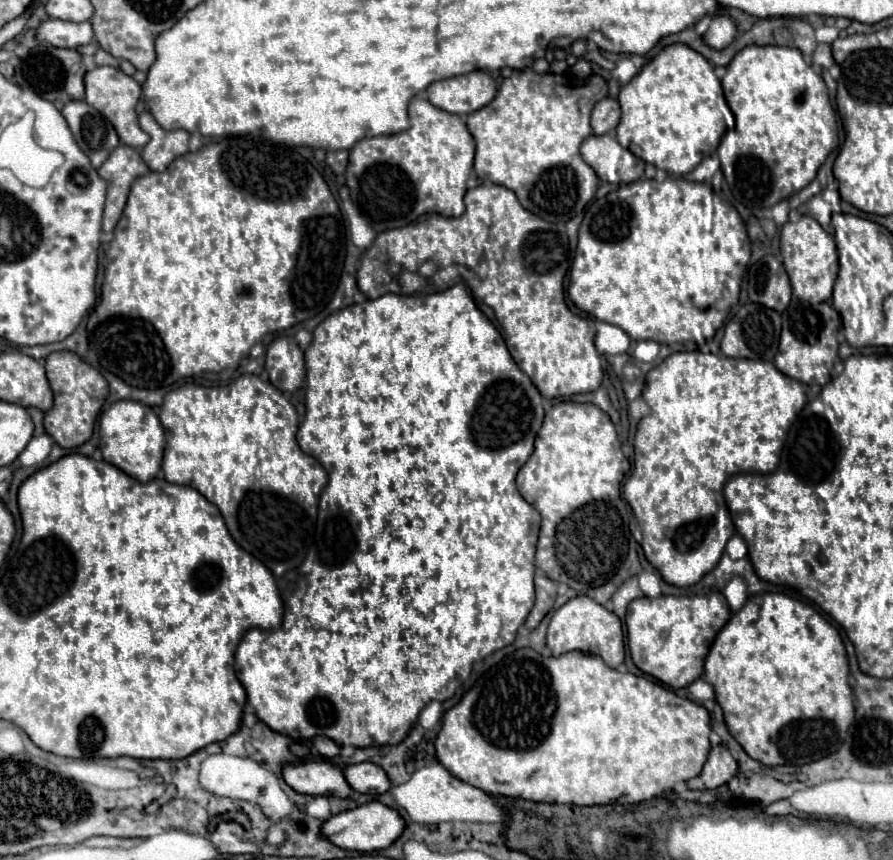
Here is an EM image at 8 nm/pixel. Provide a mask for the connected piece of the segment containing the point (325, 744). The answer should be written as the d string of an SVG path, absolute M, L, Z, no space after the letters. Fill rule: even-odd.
M315 737L313 739L313 749L327 759L333 759L339 755L339 745L335 741L329 741L329 737Z

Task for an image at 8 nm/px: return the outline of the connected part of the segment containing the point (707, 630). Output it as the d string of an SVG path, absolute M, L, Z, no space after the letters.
M721 591L695 597L661 595L655 599L635 599L631 601L625 619L631 657L643 673L653 675L665 685L673 689L687 687L703 675L705 655L715 635L729 617L731 609L729 605L725 605L725 597L721 597Z

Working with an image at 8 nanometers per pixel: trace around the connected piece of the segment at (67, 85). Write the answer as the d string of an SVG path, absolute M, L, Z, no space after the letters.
M37 45L29 49L27 57L21 61L21 73L25 81L31 85L31 89L41 95L47 101L73 101L73 99L83 99L85 89L83 89L83 75L85 67L81 63L81 55L73 49L61 49L53 45Z

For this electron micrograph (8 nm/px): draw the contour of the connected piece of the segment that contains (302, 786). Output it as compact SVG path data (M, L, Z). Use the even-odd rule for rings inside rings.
M325 759L285 765L283 779L297 793L313 797L323 795L323 797L349 799L355 795L353 789L349 789L349 783L345 781L345 773Z

